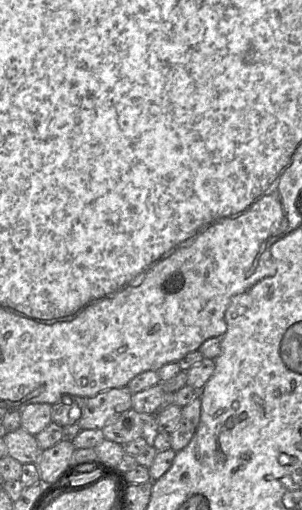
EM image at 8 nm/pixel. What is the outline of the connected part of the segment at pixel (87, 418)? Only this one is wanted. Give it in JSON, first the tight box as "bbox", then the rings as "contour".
{"bbox":[78,387,132,429],"contour":[[[127,387],[109,389],[85,399],[78,425],[82,429],[100,429],[121,413],[132,409],[132,393]]]}

